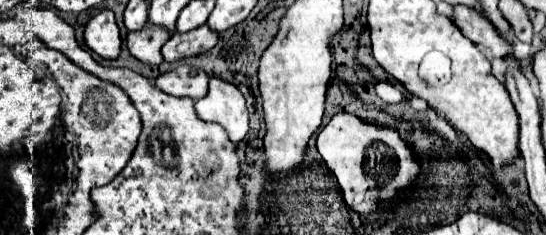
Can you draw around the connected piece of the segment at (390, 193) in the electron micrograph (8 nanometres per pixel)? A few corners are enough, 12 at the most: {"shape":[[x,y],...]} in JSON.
{"shape":[[336,113],[318,151],[346,205],[386,209],[420,173],[398,131]]}

